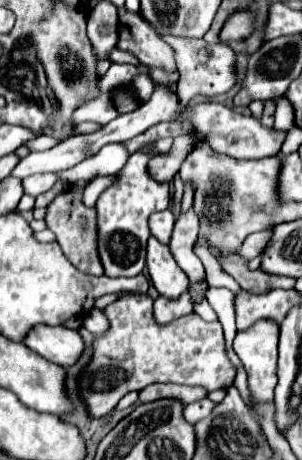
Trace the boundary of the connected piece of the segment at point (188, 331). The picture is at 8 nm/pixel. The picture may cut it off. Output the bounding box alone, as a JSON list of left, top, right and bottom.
[83,293,233,417]

